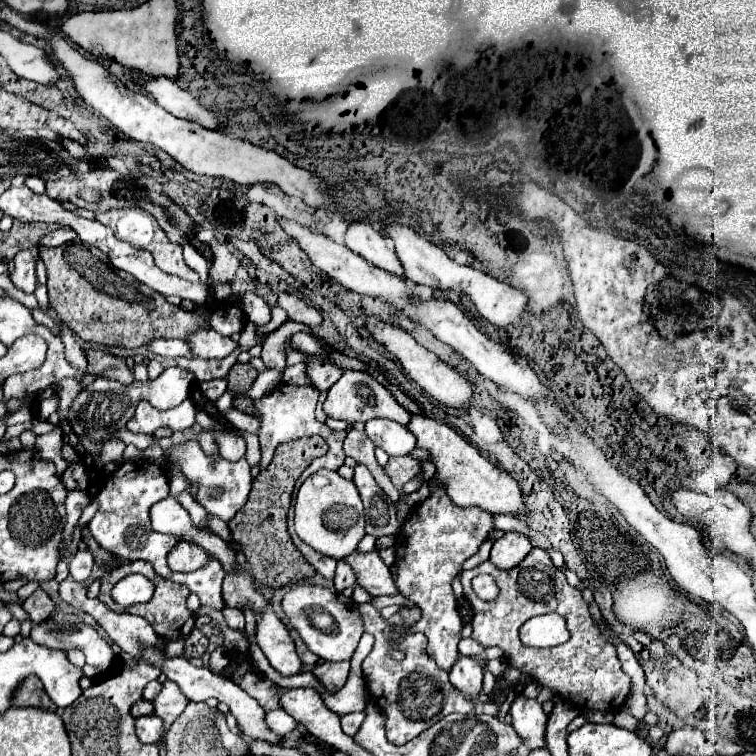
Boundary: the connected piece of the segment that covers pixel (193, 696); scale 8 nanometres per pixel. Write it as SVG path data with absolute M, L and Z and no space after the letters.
M143 649L143 661L149 661L149 663L161 667L161 671L167 675L167 679L175 681L175 683L181 687L181 691L185 693L185 697L187 697L189 701L199 703L199 701L207 701L207 697L215 697L215 699L219 699L221 703L225 703L225 705L231 709L231 713L235 715L235 719L237 719L237 723L239 723L239 731L241 731L243 735L251 737L253 741L259 739L259 741L271 743L271 745L281 745L283 737L277 735L277 733L273 733L271 729L267 729L265 709L261 709L261 705L259 705L253 697L249 697L239 685L235 685L231 679L227 679L227 677L223 677L223 675L213 675L209 669L195 667L195 665L191 665L191 663L189 663L187 659L183 659L183 657L177 657L177 661L173 661L173 659L163 659L163 653L157 651L157 649Z

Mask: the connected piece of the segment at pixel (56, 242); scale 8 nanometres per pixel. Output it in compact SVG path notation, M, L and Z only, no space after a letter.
M61 227L61 229L57 229L57 231L49 233L49 235L45 235L45 237L39 241L39 245L41 245L41 247L59 247L59 245L63 245L63 243L73 241L75 237L77 237L75 231Z

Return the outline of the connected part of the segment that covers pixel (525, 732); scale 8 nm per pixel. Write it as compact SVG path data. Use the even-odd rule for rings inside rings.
M517 695L511 703L511 727L515 733L523 739L523 745L527 751L545 747L545 721L547 715L541 709L541 705L535 699L525 699L523 695Z

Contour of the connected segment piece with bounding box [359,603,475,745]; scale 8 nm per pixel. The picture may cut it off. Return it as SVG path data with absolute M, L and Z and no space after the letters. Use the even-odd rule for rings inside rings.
M365 603L359 605L359 613L363 617L363 625L365 631L375 635L375 645L373 651L365 657L363 661L363 675L369 687L369 693L377 695L375 703L385 711L387 715L387 739L395 745L405 745L407 741L415 739L421 731L425 731L427 727L431 727L435 721L439 721L441 717L449 715L449 713L471 713L475 703L465 699L451 683L449 683L449 675L447 671L441 671L433 659L427 657L425 647L427 647L427 637L423 637L423 633L419 635L407 635L401 643L401 649L407 653L407 657L403 661L395 661L387 655L389 651L389 643L383 635L383 629L387 625L391 625L387 619L383 619L379 615L379 611Z

